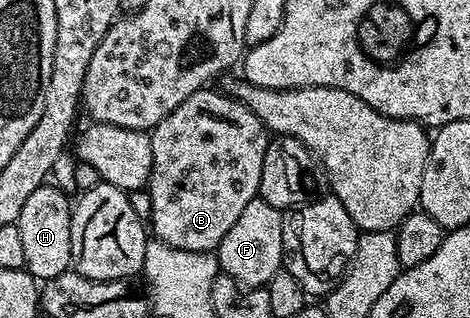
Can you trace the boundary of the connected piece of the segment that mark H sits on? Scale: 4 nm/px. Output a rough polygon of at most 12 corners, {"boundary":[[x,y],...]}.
{"boundary":[[35,188],[16,226],[38,280],[70,269],[70,195]]}

